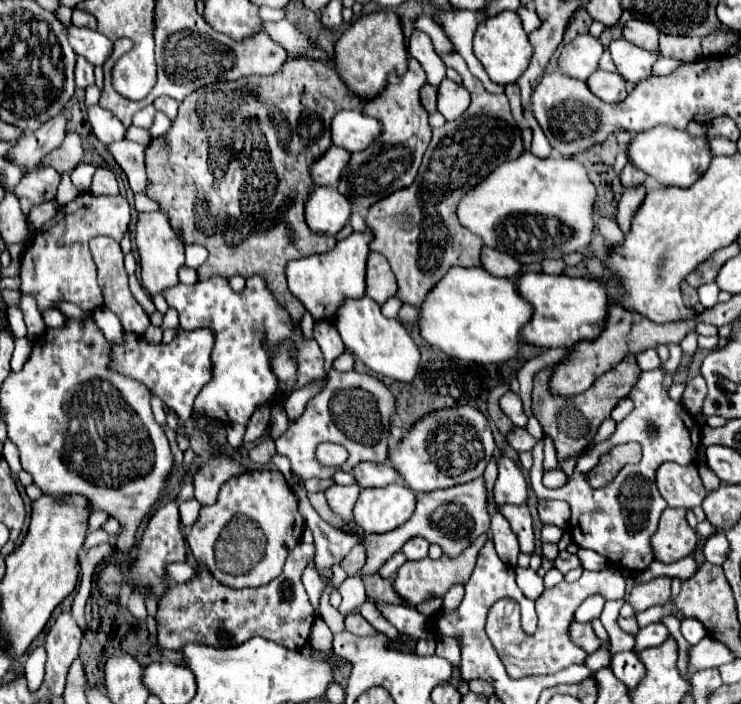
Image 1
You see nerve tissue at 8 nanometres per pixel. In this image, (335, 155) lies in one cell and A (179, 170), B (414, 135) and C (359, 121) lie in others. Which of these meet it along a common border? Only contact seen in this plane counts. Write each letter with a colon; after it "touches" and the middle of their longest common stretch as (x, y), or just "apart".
A: touches (313, 164)
B: touches (343, 170)
C: touches (343, 148)

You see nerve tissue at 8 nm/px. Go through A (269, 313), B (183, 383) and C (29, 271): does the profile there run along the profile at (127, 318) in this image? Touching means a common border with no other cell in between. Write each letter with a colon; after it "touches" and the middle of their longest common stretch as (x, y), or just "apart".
A: apart
B: touches (133, 333)
C: touches (95, 262)

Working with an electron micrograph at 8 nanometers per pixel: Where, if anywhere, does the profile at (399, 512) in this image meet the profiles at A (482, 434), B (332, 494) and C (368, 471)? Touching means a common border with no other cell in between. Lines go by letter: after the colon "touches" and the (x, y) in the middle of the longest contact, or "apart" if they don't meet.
A: touches (408, 487)
B: touches (353, 508)
C: touches (381, 486)

